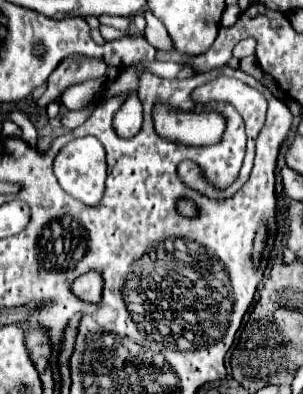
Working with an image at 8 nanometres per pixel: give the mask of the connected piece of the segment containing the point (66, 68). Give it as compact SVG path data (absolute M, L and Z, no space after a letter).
M86 56L64 58L62 64L56 68L56 72L52 72L52 76L48 78L48 88L38 100L44 100L46 106L50 100L58 98L68 86L84 82L88 78L100 78L104 70L106 62L98 58L86 58Z

